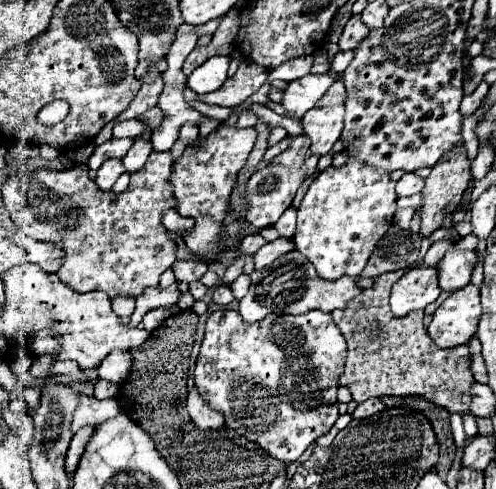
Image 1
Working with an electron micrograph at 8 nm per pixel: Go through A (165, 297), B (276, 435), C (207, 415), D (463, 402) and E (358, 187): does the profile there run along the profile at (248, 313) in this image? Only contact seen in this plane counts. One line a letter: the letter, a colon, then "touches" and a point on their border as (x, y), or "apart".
A: apart
B: touches (282, 313)
C: apart
D: touches (347, 303)
E: touches (316, 270)

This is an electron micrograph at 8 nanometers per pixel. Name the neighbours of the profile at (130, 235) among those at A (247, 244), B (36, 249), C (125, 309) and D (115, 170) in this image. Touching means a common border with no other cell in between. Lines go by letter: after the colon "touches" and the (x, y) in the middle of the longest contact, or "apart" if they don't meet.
A: apart
B: touches (57, 246)
C: touches (124, 296)
D: touches (100, 188)

